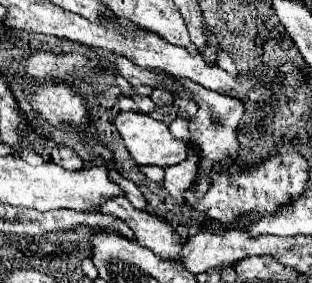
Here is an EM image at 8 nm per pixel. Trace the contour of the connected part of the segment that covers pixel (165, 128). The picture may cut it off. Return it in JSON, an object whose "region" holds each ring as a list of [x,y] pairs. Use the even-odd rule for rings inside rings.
{"region":[[[121,111],[115,119],[115,125],[131,153],[131,157],[139,163],[139,165],[159,165],[159,167],[169,167],[169,165],[177,165],[181,161],[185,161],[187,151],[189,151],[189,143],[183,139],[175,139],[169,131],[169,125],[165,125],[163,121],[157,121],[149,115],[143,113],[133,113],[133,111]]]}

